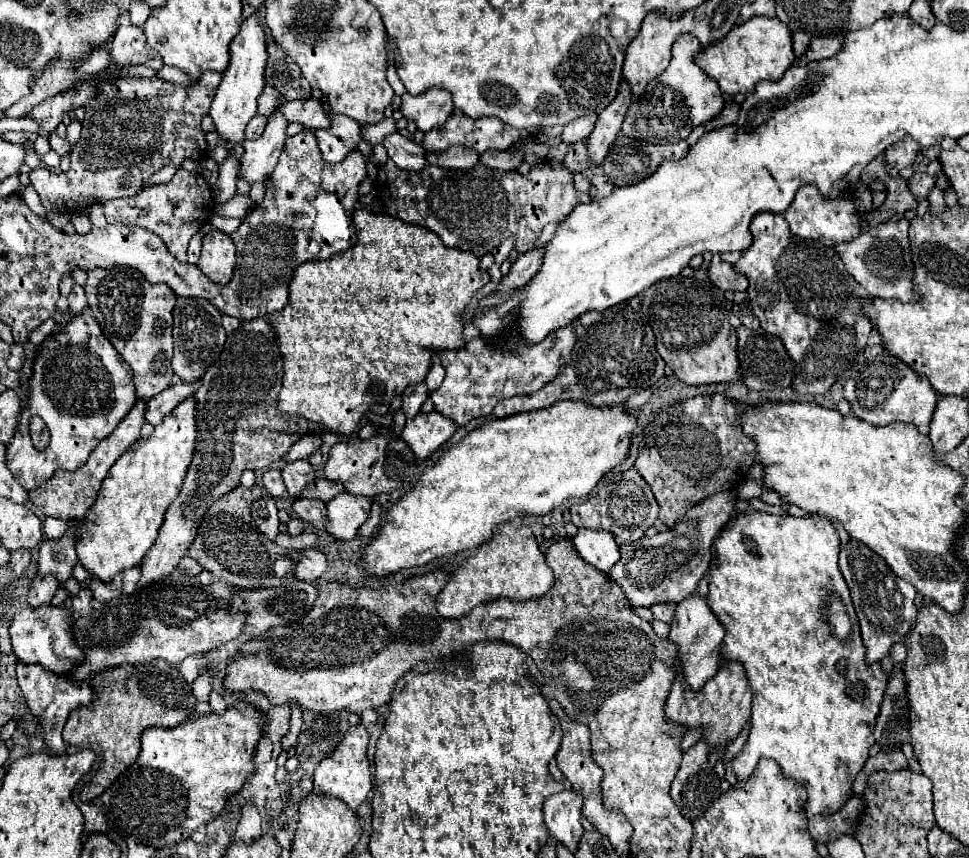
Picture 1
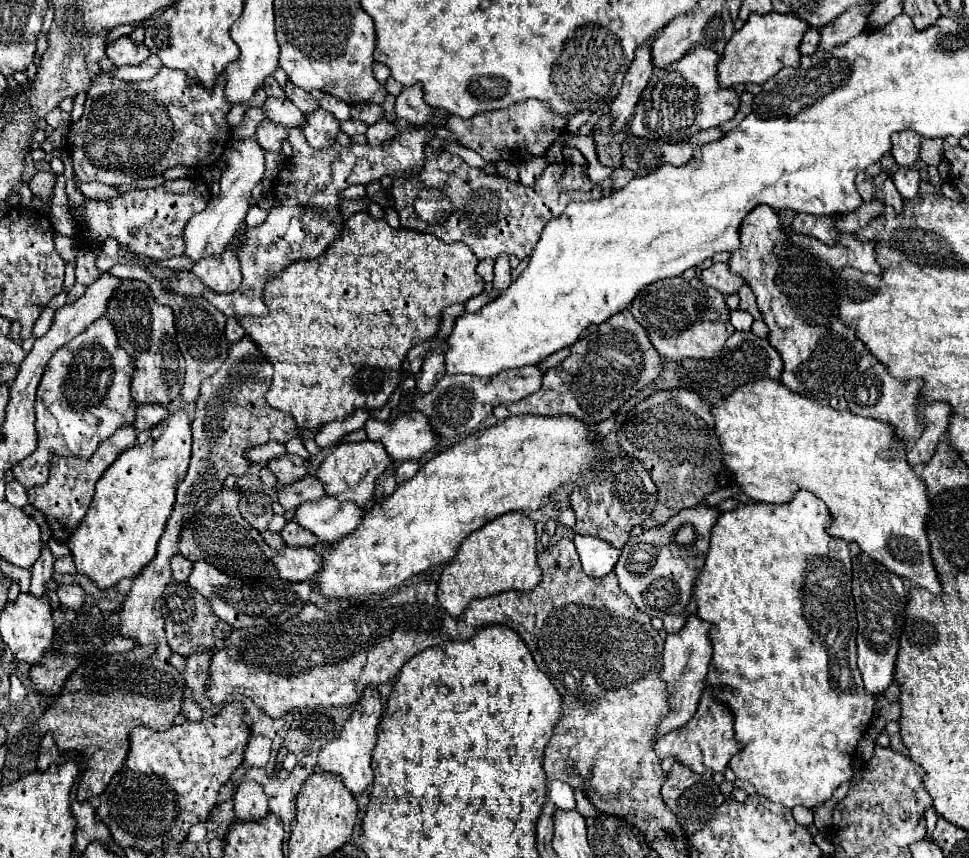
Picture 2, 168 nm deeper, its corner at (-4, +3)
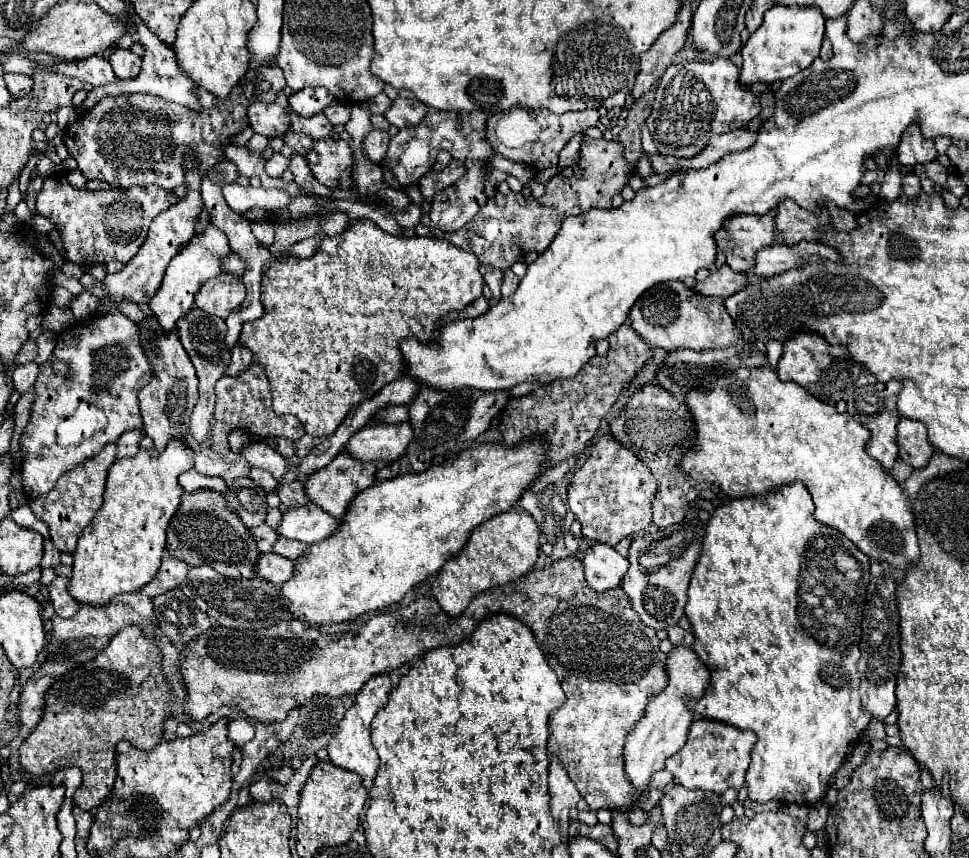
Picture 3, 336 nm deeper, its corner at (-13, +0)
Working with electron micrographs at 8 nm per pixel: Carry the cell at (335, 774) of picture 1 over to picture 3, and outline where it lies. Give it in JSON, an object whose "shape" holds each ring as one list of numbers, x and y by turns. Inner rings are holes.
{"shape":[[378,673,374,677,368,679,368,683,356,693,354,697,354,705,346,711,344,719,338,725,338,733,330,739,328,743,328,755,330,761,342,769,354,771,360,777,376,777,376,769,378,769,378,753,370,741,370,723,374,719,374,715,378,713,380,707,384,707,388,703,388,693,392,691,392,683,388,673]]}

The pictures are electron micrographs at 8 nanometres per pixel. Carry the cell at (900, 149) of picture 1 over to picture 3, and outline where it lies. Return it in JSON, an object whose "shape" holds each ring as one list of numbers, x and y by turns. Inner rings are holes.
{"shape":[[918,123,910,125,898,145,898,163,912,167,916,163,928,163,934,159,936,159,936,149,932,139,922,137]]}

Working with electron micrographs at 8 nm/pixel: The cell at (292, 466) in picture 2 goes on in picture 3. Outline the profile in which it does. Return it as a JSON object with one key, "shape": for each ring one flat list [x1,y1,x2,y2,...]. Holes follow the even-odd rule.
{"shape":[[256,441,250,445,242,447,242,457,252,465,252,467,260,467,264,471,270,471,276,479,282,477,288,471,286,459,276,453,274,449,270,449,264,441]]}

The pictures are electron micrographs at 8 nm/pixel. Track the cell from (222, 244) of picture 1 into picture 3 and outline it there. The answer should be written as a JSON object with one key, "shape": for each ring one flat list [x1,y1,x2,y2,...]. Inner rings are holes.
{"shape":[[220,273,202,285,194,305,210,315,226,319,230,311,242,305,244,297,246,297,246,291,242,281,234,279,234,275]]}

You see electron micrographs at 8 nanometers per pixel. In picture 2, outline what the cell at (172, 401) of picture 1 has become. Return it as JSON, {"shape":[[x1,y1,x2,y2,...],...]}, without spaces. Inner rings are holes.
{"shape":[[141,404,137,408,135,428,137,428,137,432,151,430,159,422,163,422,167,416,169,416,169,410,165,406,161,406,161,404]]}

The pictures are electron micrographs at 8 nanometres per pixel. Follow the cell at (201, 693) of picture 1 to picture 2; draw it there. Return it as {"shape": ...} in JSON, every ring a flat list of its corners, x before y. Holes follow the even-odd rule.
{"shape":[[187,696,187,698,183,700,183,714,185,714,187,720,191,720,191,722,197,722,197,720,203,718,203,710,199,708,199,704,195,702,193,696]]}

